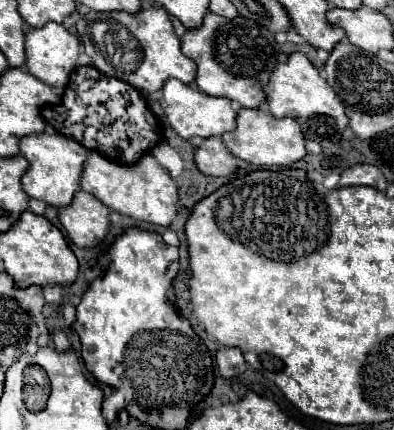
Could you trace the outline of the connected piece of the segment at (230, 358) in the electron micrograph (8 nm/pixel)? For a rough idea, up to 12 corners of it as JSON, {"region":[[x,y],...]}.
{"region":[[237,347],[217,351],[221,377],[235,377],[247,369]]}

